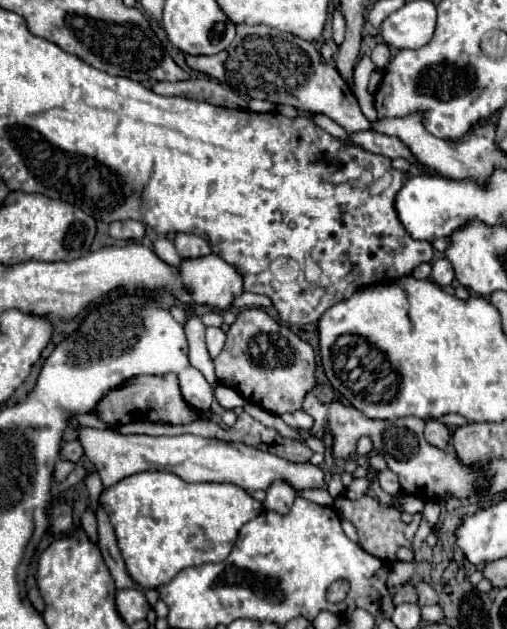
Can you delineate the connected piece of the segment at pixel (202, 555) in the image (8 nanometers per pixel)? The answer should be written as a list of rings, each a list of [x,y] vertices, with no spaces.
[[[144,471],[122,479],[100,495],[100,505],[108,511],[110,523],[116,529],[118,547],[122,551],[132,581],[144,589],[168,585],[186,567],[200,567],[202,563],[224,561],[236,543],[240,527],[264,511],[264,505],[260,501],[252,499],[244,489],[236,485],[186,483],[178,475],[164,471]]]

